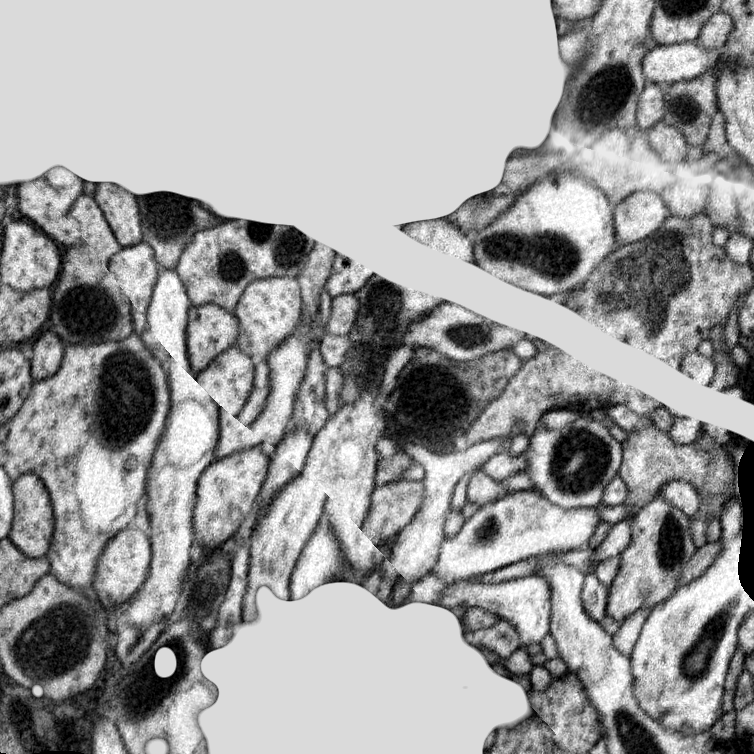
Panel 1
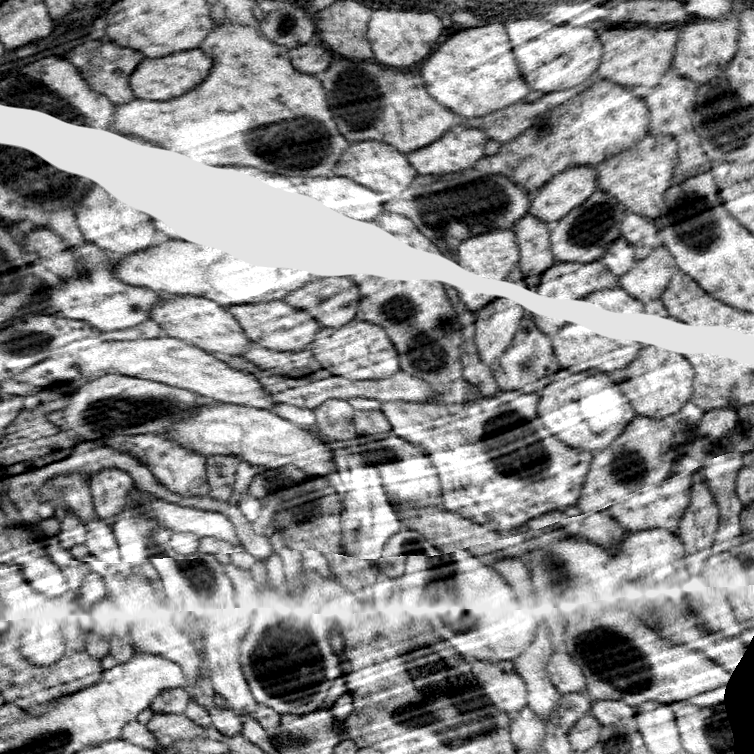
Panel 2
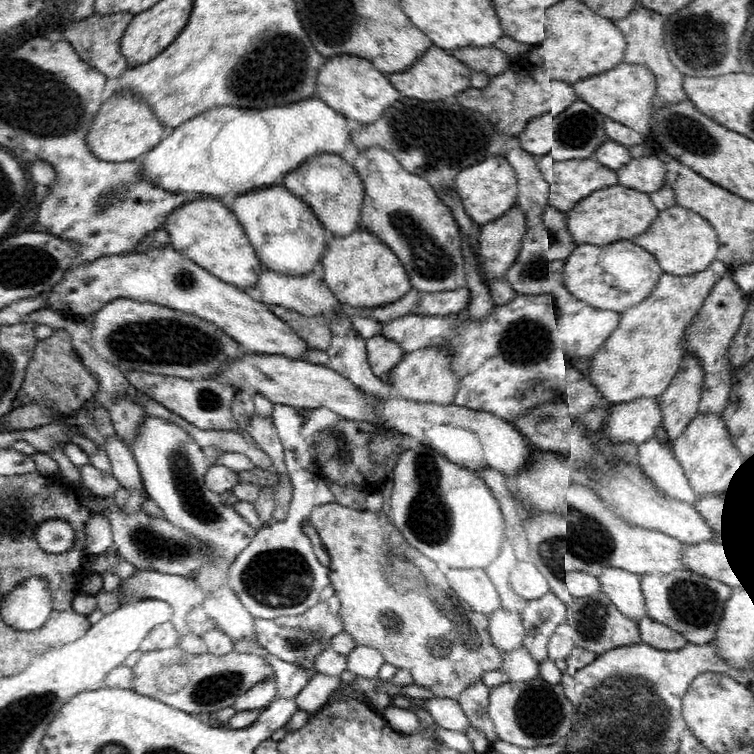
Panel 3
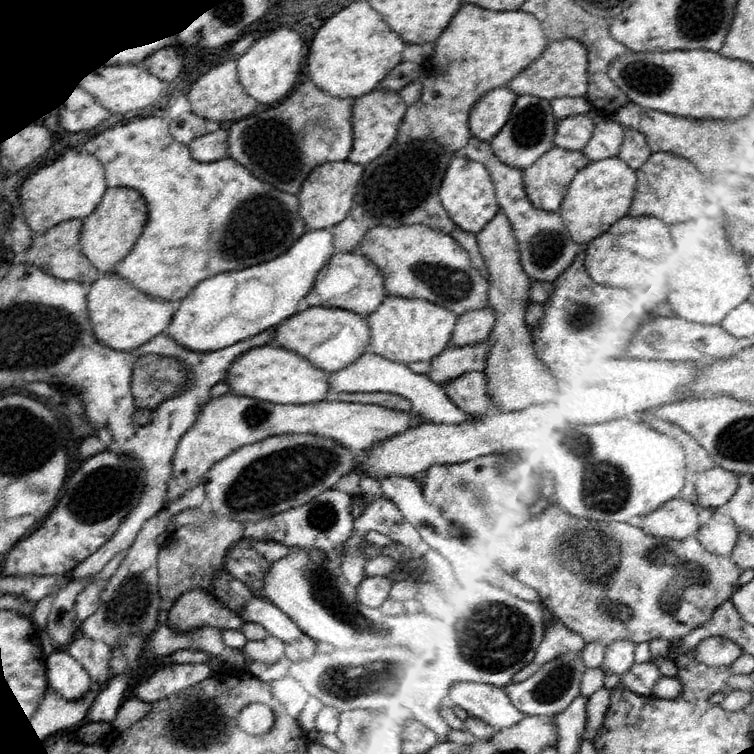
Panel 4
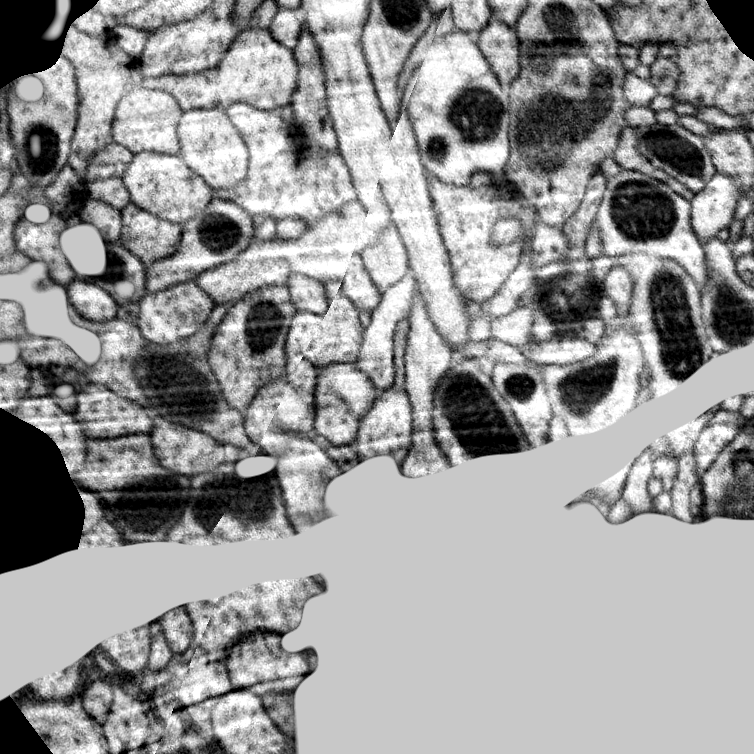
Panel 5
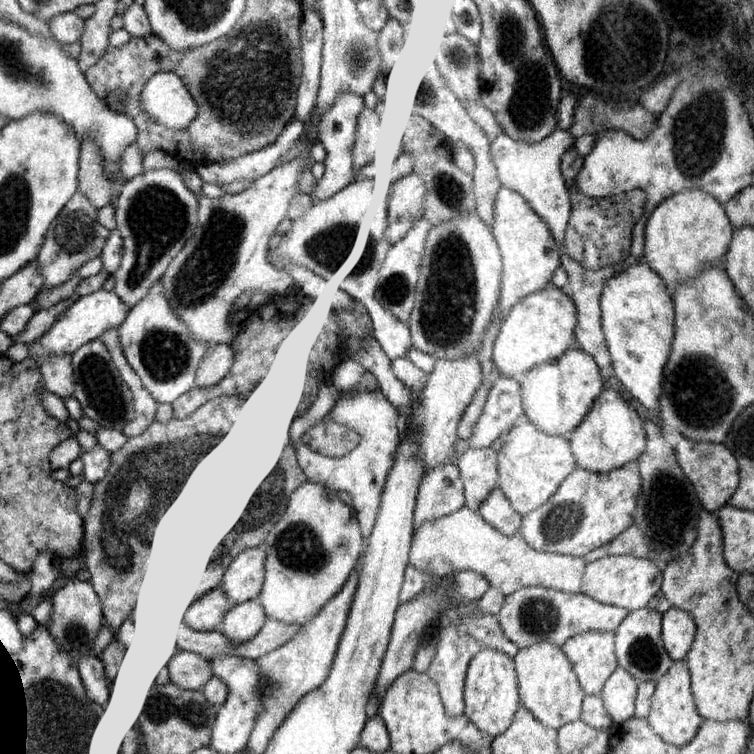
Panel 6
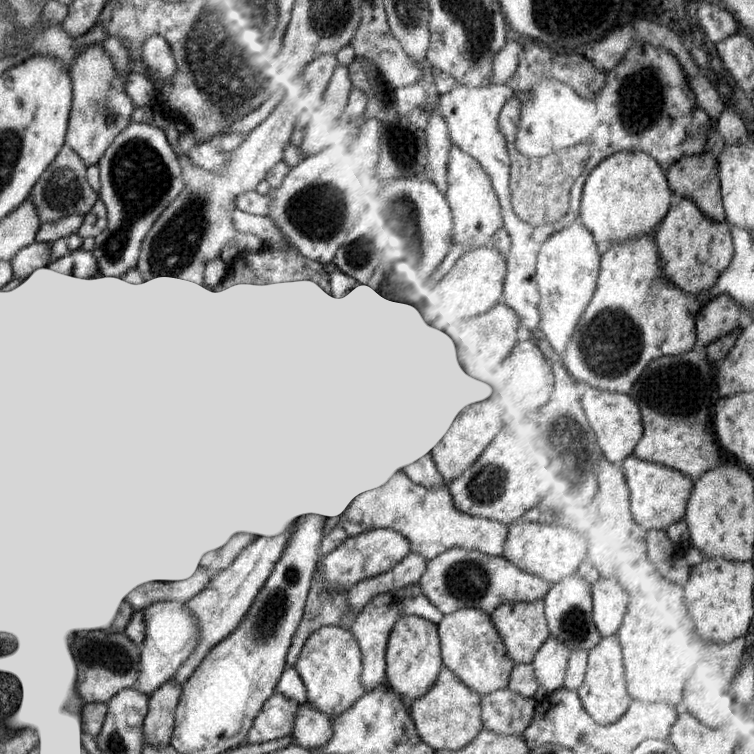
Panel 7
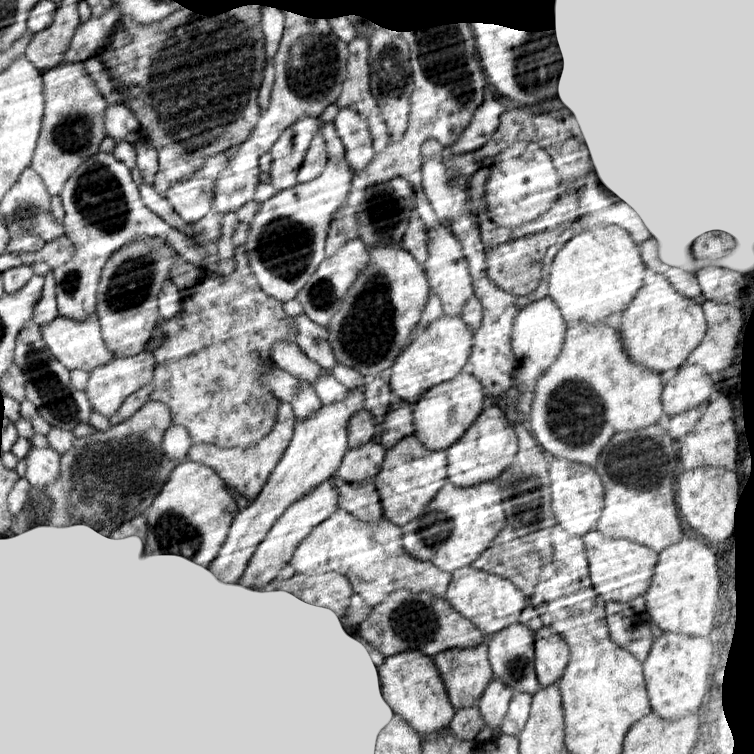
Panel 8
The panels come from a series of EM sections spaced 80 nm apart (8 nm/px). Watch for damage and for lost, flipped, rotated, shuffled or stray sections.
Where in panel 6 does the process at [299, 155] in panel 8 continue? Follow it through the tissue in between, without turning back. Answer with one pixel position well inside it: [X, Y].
[338, 130]

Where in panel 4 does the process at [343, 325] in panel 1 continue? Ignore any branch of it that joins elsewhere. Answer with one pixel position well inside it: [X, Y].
[468, 390]

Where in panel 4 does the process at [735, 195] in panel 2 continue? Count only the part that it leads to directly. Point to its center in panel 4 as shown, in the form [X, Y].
[672, 13]

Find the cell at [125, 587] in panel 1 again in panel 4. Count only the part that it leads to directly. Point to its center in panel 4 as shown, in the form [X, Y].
[124, 318]

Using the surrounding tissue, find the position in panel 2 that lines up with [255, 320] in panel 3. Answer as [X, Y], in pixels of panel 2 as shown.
[249, 386]

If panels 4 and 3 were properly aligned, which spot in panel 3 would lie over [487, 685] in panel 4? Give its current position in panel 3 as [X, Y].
[249, 613]

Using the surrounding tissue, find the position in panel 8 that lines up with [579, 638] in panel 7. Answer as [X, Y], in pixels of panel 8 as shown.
[522, 685]

